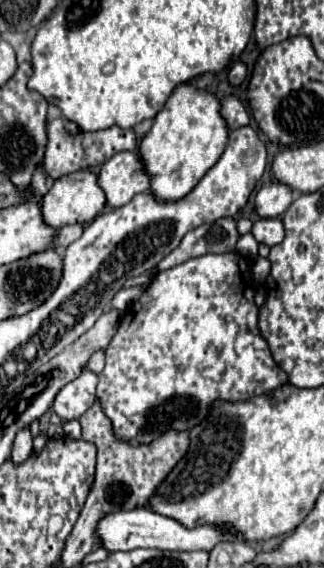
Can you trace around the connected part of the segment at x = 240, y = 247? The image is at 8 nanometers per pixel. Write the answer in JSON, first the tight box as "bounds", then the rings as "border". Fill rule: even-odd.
{"bounds":[235,233,259,257],"border":[[[247,233],[247,235],[241,235],[241,237],[239,237],[235,249],[237,249],[239,255],[245,255],[245,257],[257,257],[259,245],[257,245],[257,241],[253,239],[253,235]]]}

